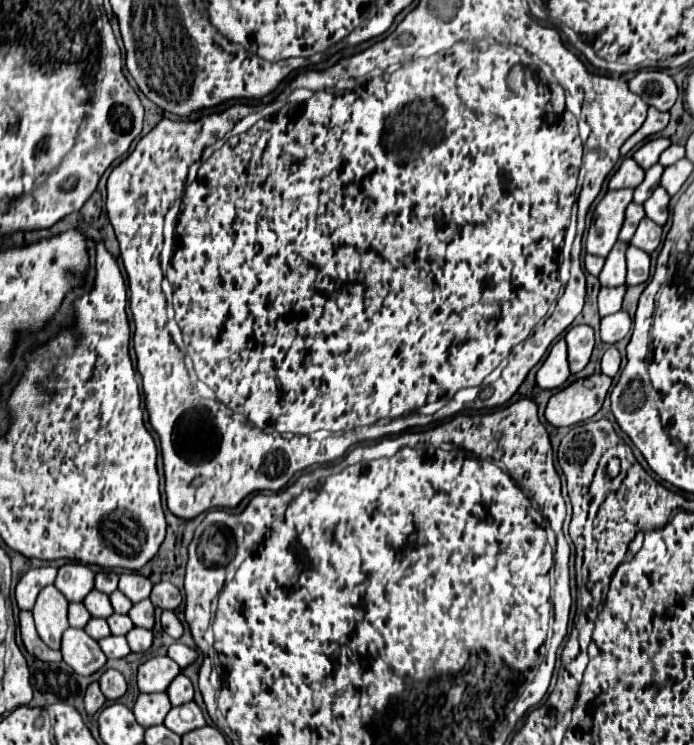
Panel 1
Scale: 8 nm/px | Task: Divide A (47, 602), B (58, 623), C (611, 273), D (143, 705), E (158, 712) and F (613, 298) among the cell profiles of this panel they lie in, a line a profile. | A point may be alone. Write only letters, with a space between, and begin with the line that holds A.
A B
C
D E
F

